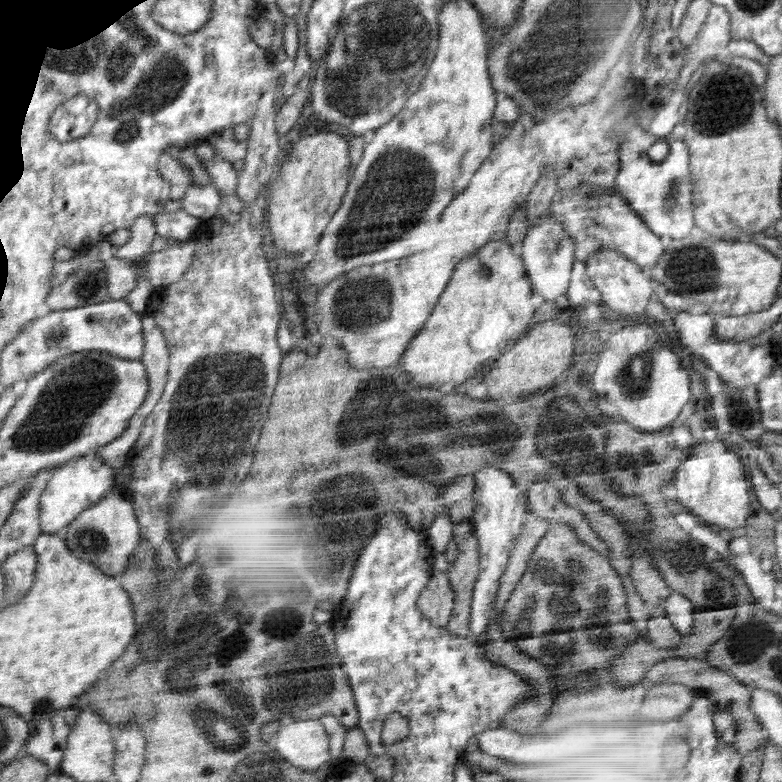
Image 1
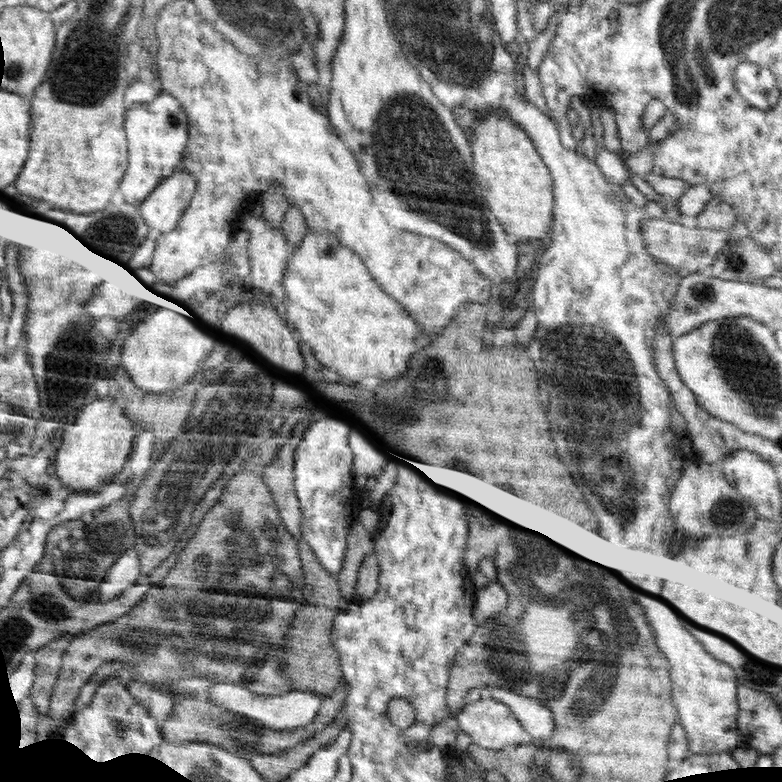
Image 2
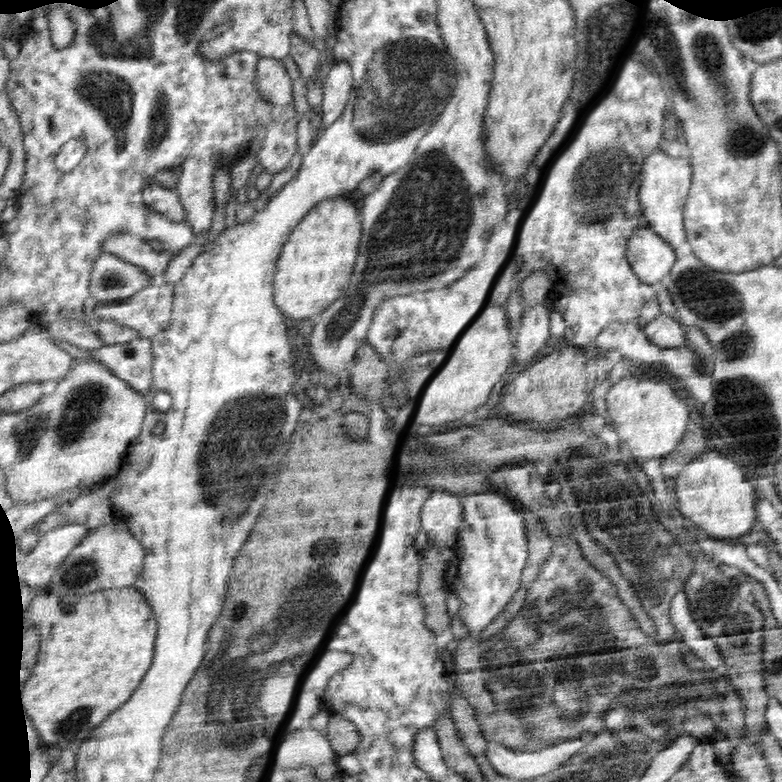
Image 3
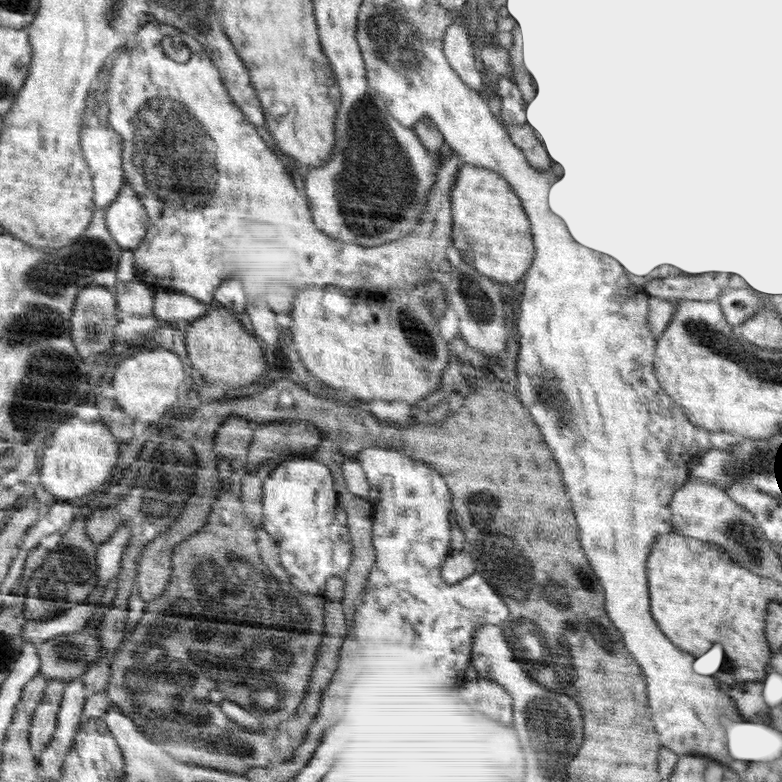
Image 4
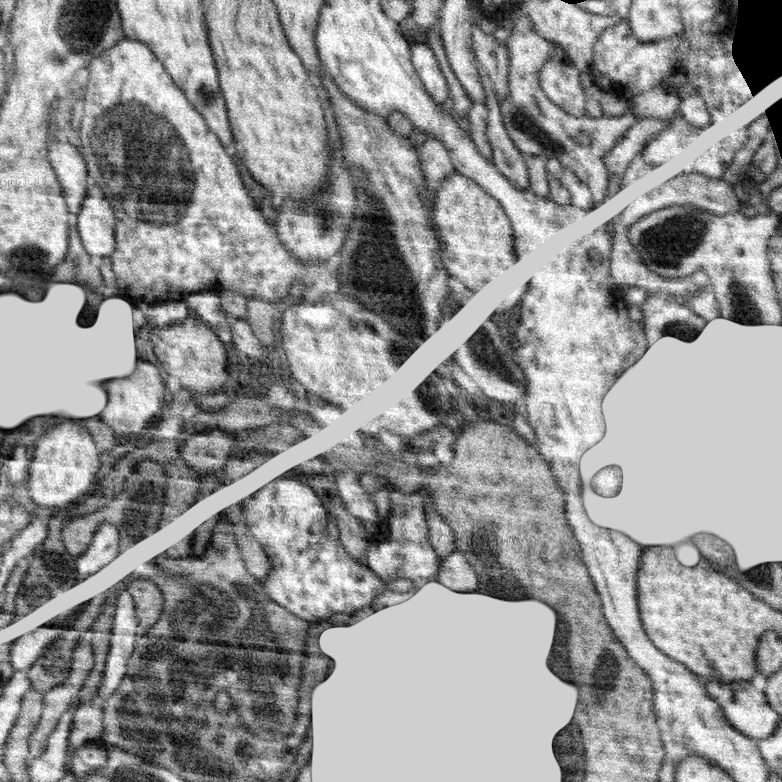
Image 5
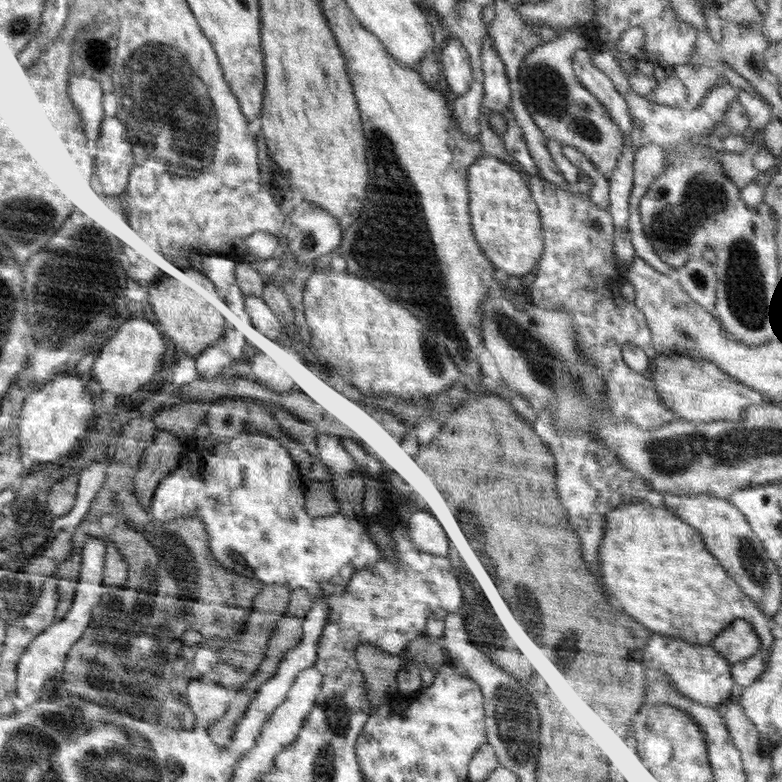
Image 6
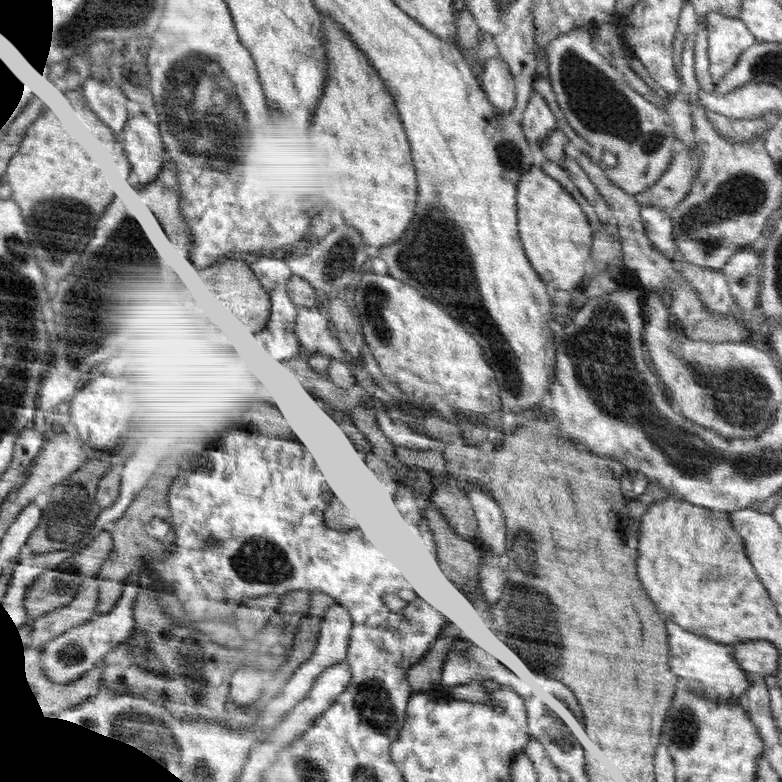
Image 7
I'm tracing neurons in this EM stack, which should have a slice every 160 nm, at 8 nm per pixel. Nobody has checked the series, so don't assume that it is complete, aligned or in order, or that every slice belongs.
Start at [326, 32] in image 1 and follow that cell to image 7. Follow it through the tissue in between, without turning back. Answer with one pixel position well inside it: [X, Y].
[497, 83]

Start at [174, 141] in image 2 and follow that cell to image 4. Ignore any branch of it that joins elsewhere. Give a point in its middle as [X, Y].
[103, 146]

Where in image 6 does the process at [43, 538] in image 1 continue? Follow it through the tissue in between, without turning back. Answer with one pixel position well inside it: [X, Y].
[652, 561]

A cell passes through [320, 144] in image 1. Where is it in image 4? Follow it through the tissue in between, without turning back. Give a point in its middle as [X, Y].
[490, 229]

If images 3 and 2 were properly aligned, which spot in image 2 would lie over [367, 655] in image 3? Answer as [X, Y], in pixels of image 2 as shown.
[436, 600]

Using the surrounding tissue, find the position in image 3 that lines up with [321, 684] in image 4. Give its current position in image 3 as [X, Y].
[472, 720]

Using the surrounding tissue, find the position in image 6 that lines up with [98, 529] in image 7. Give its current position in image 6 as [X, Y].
[53, 531]

